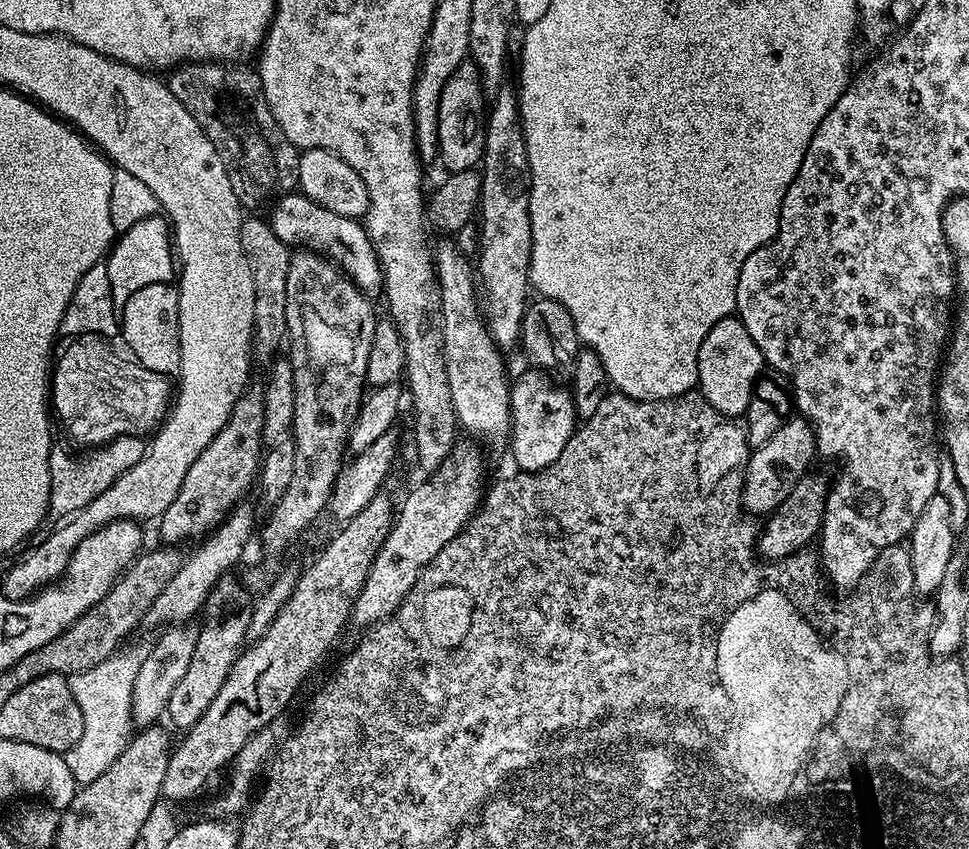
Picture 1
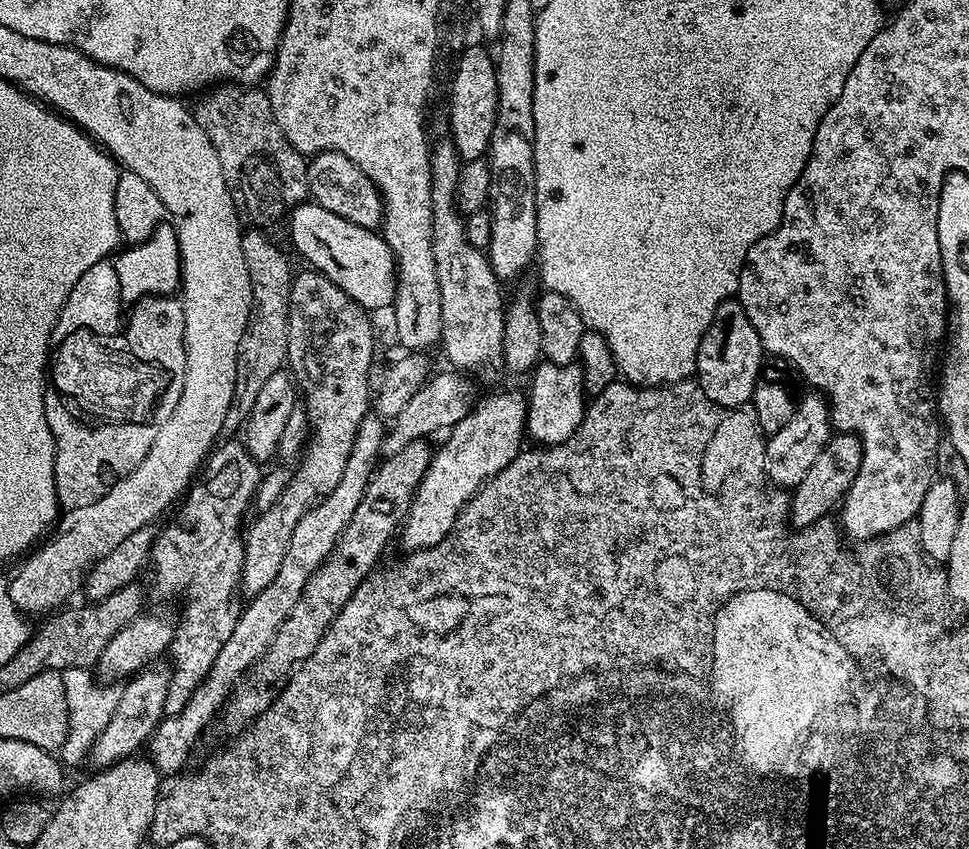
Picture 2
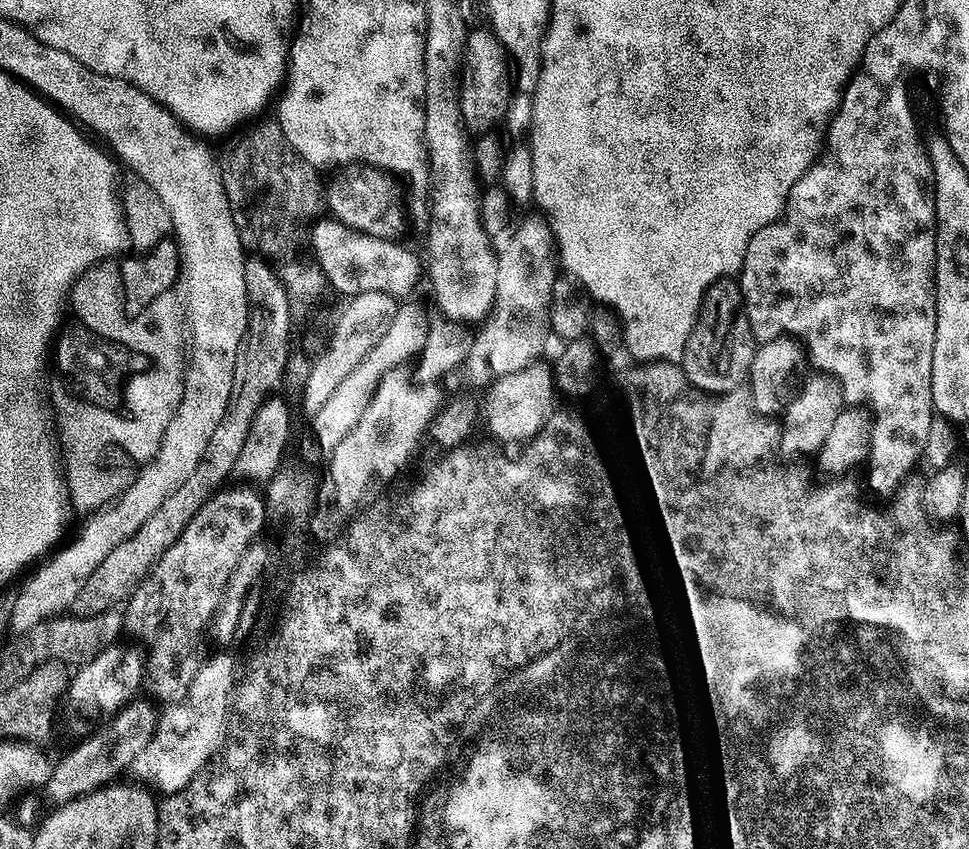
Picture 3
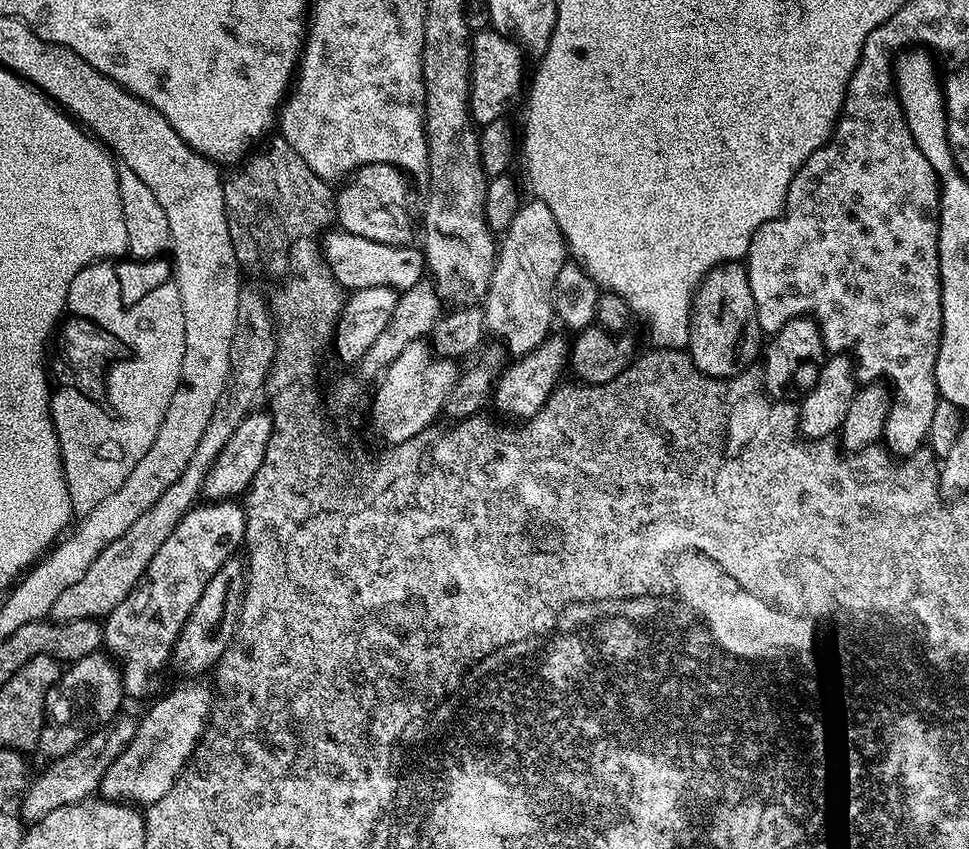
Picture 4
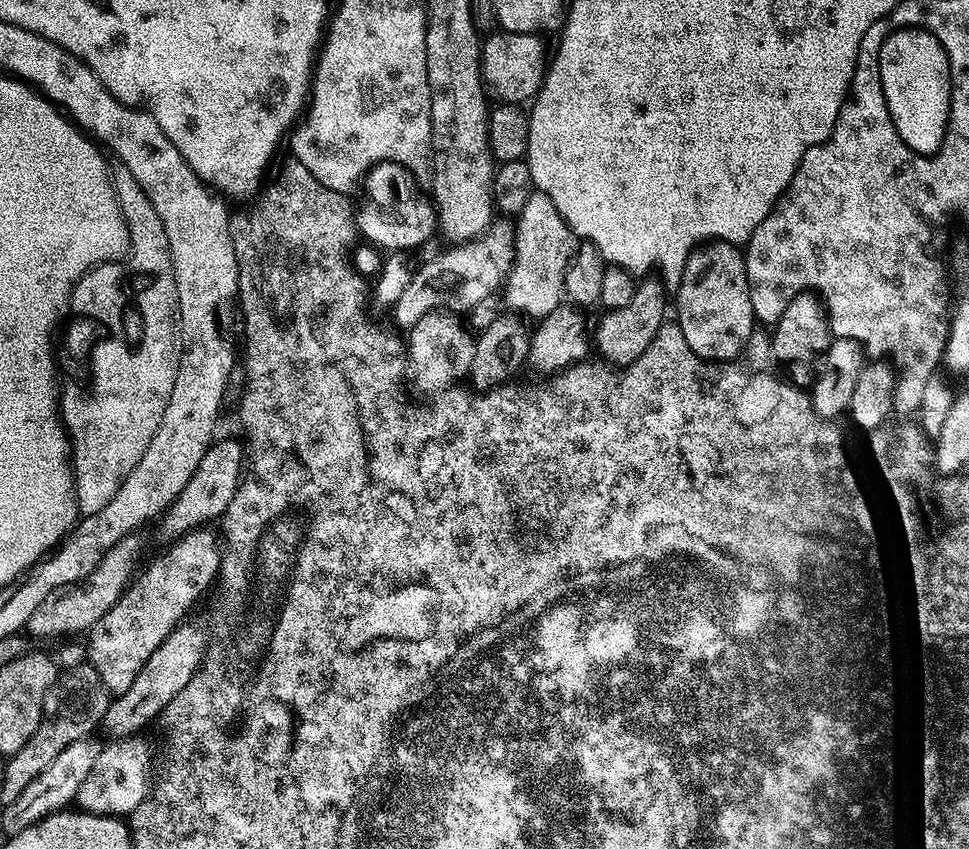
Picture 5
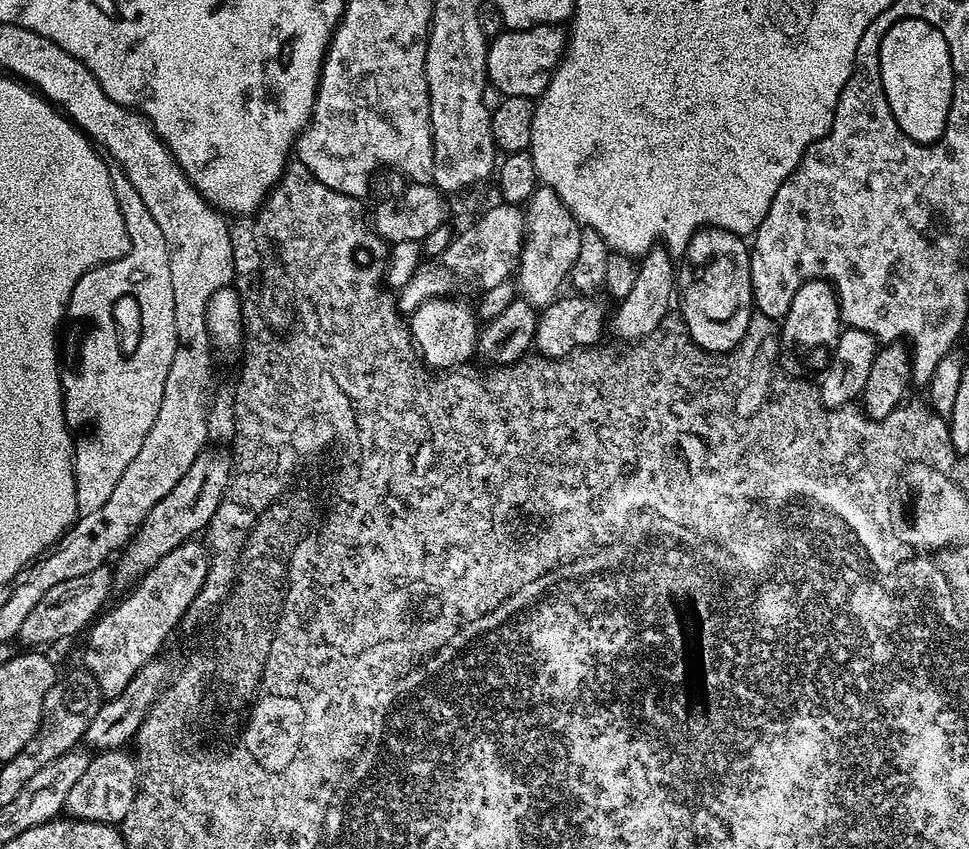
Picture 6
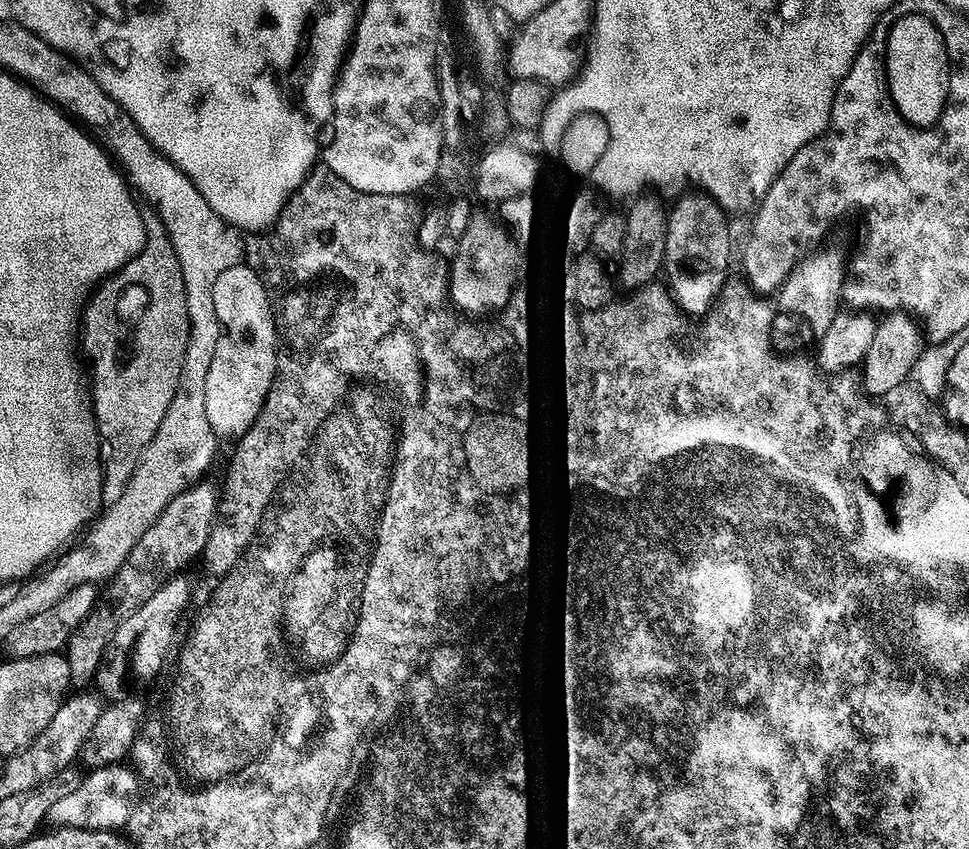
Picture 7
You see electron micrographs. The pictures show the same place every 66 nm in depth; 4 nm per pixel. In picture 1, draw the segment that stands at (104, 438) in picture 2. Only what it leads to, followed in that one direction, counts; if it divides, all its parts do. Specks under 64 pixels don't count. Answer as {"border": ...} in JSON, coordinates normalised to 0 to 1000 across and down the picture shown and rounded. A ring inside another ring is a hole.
{"border":[[[130,514],[123,522],[116,524],[108,531],[102,531],[98,537],[88,538],[87,542],[73,542],[63,532],[54,532],[52,537],[52,591],[50,592],[51,604],[58,610],[69,610],[75,608],[85,596],[97,591],[105,577],[116,574],[116,569],[138,544],[149,538],[151,527],[150,515]]]}

